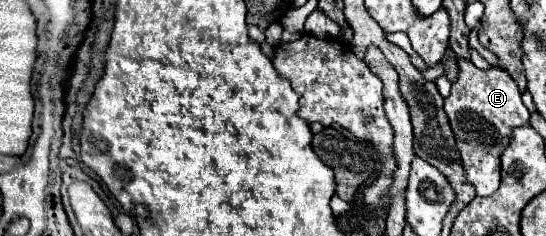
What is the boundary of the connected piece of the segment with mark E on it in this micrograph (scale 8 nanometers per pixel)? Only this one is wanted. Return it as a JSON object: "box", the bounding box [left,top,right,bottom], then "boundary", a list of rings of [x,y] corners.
{"box":[444,58,530,196],"boundary":[[[460,58],[458,78],[452,84],[450,96],[444,100],[444,110],[450,118],[466,180],[476,188],[478,196],[494,194],[500,186],[500,156],[510,144],[512,130],[526,126],[530,118],[528,108],[522,104],[518,84],[504,68],[480,70],[470,58]]]}

